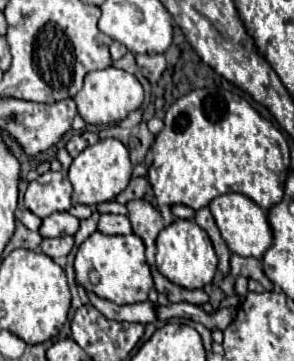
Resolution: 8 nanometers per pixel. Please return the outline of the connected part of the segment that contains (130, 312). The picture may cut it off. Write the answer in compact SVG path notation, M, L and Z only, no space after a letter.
M86 291L88 295L88 301L106 317L106 319L114 319L114 321L134 321L134 323L152 323L156 321L154 317L154 305L156 303L150 303L150 301L144 301L144 303L134 303L134 305L116 305L112 301L106 301L106 299L100 299L98 295Z

